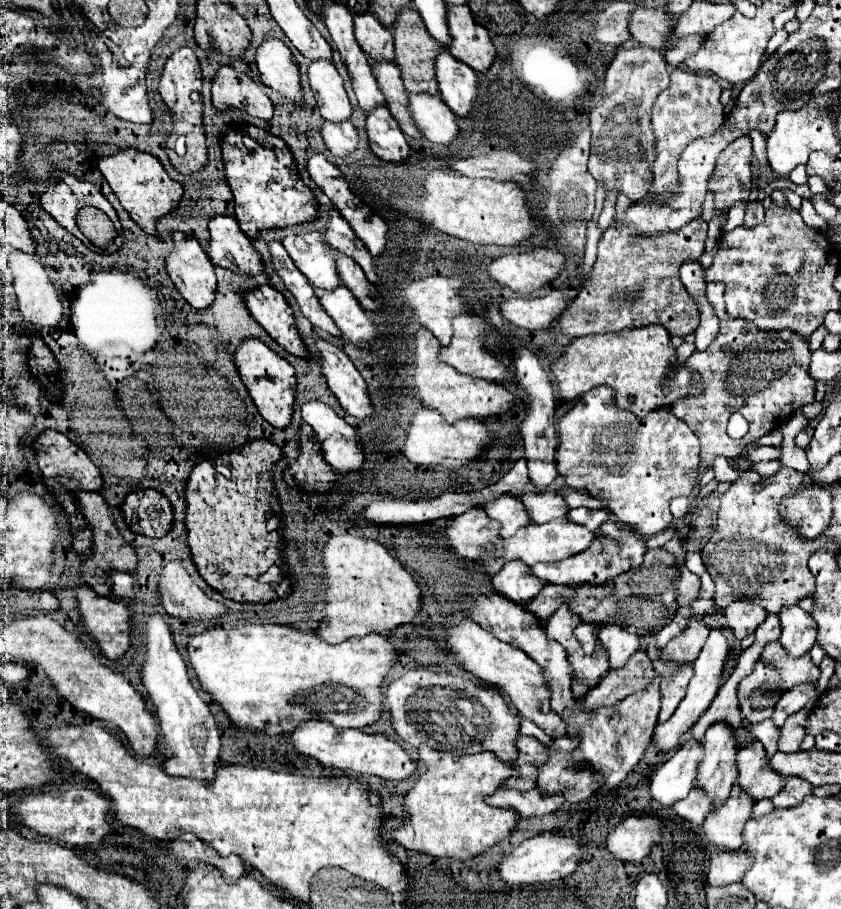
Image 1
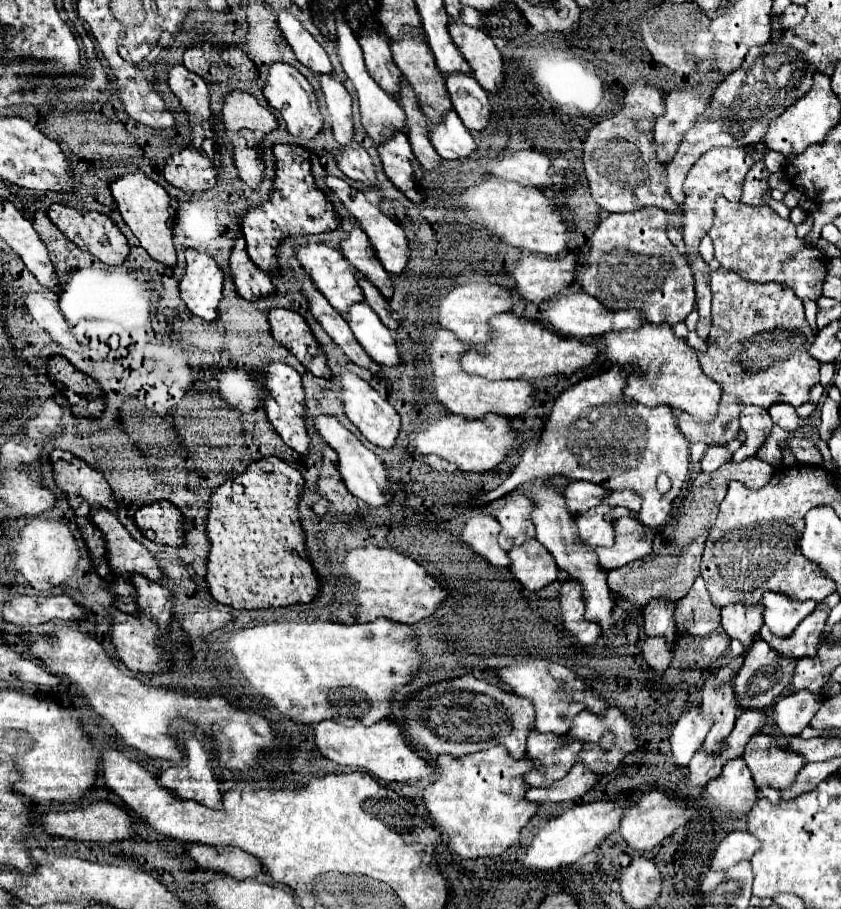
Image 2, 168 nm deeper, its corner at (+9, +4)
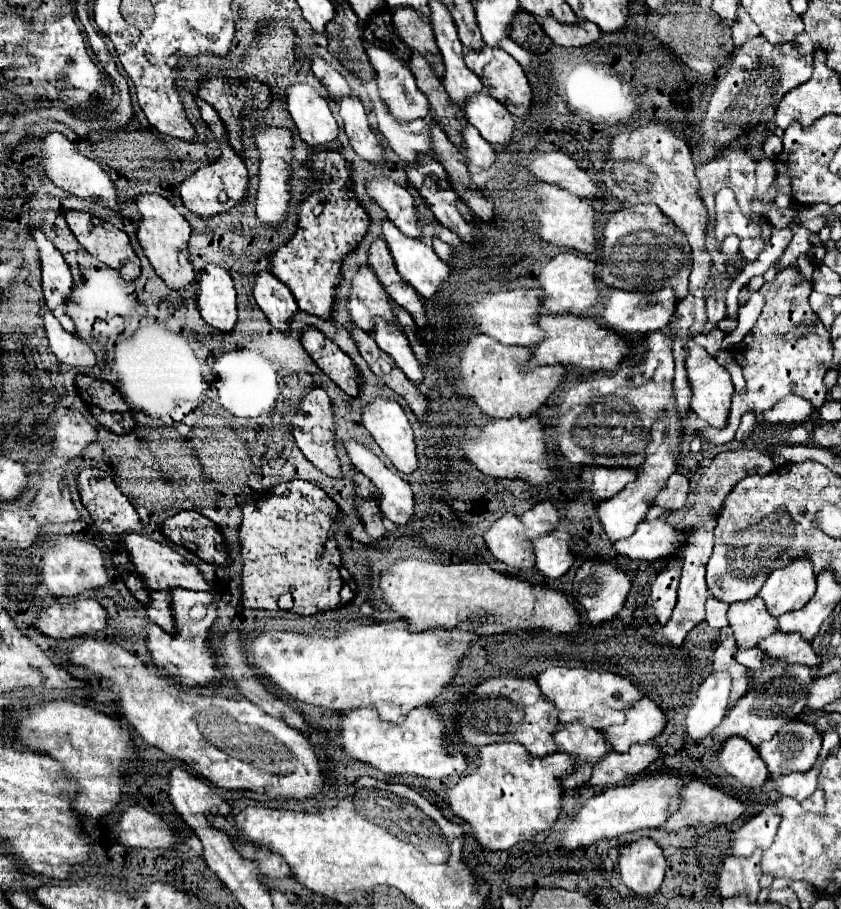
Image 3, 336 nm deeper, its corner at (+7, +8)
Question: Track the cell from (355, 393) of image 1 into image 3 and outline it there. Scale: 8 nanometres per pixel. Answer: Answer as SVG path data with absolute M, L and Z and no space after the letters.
M376 398L364 408L362 422L396 470L404 474L418 470L414 432L398 402Z

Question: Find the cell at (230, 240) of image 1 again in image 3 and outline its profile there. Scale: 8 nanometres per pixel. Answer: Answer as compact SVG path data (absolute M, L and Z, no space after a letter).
M260 272L256 276L256 286L254 286L254 298L260 306L260 310L266 314L268 322L288 334L288 322L298 314L298 304L294 300L294 294L286 284L278 282L274 274L270 272Z

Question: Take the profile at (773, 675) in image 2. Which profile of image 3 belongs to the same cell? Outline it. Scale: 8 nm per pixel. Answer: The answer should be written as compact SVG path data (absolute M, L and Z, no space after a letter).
M776 632L774 636L760 640L758 648L764 650L768 656L782 660L782 662L800 662L812 668L822 664L822 660L818 660L818 654L810 648L810 642L802 640L798 632L792 632L792 634Z

